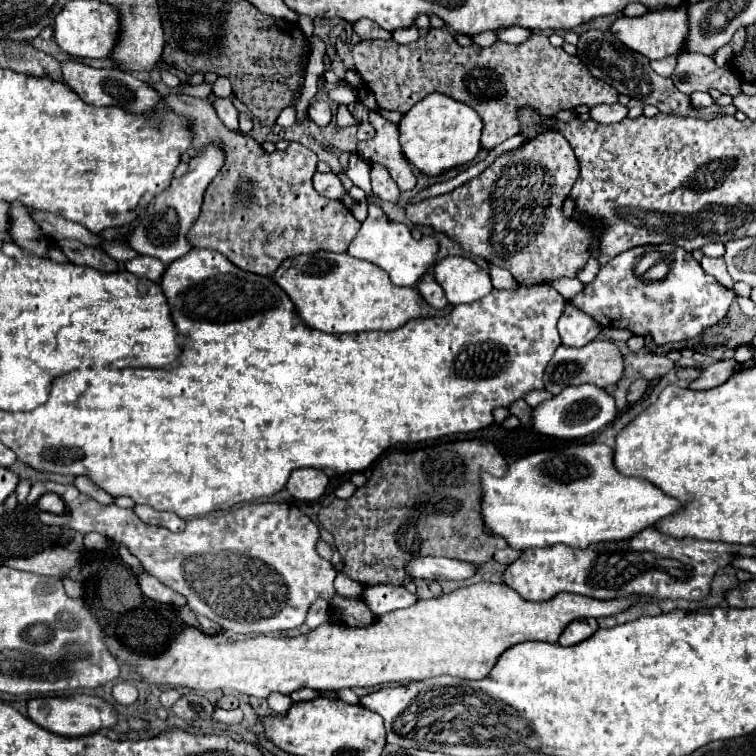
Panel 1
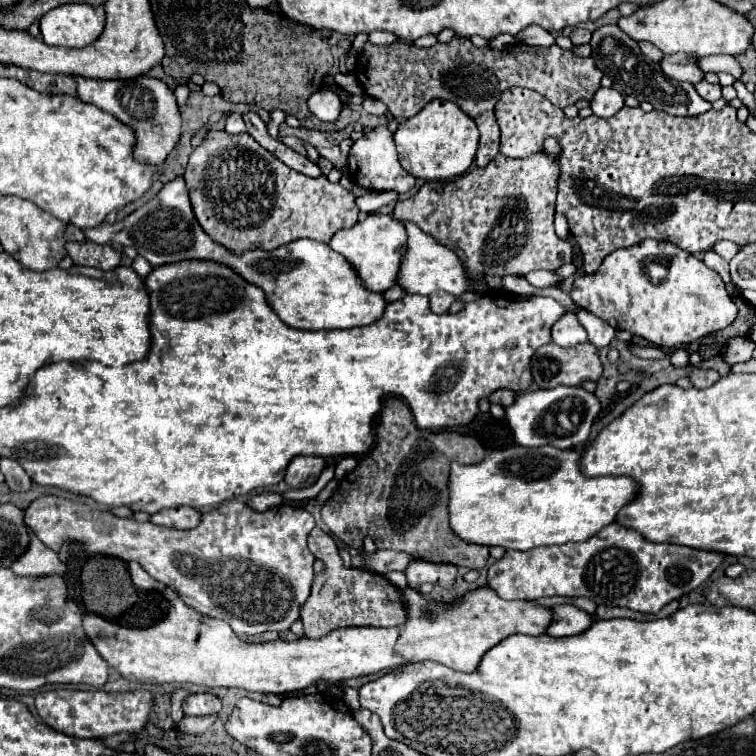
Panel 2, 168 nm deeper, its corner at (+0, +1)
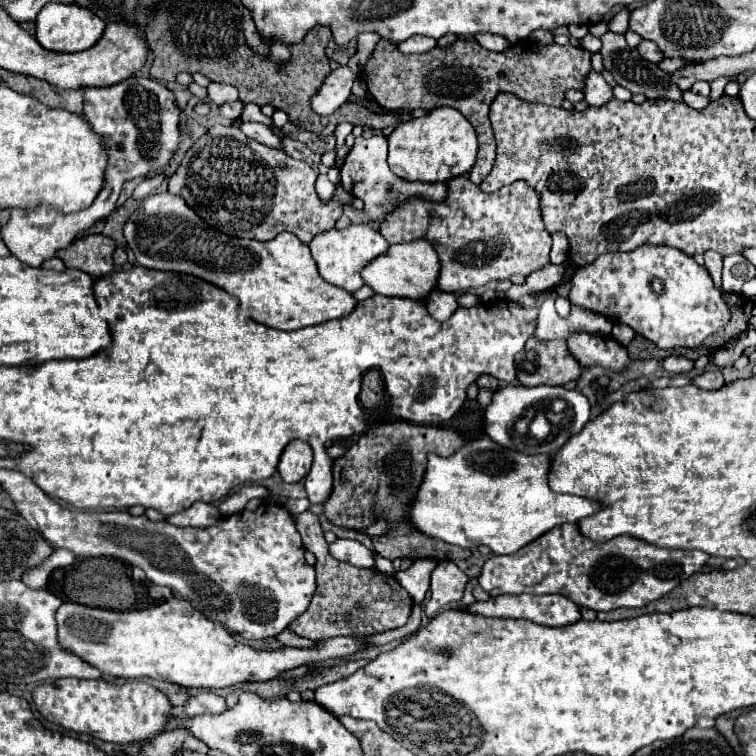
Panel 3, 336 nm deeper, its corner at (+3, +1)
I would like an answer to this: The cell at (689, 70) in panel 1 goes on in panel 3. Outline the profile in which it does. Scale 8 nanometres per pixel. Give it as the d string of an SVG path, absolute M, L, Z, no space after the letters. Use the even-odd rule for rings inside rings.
M641 41L639 47L637 47L637 51L641 53L641 57L645 57L645 59L651 61L651 63L657 63L657 61L663 59L659 47L657 47L653 41Z

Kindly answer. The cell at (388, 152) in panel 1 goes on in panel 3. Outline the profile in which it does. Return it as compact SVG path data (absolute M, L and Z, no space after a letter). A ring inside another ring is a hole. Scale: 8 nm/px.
M367 135L367 137L355 139L355 145L351 147L341 167L341 185L345 191L353 193L353 197L363 201L363 213L371 221L391 215L393 209L397 209L405 199L411 199L411 197L435 199L437 197L437 185L411 183L391 173L387 165L387 139L383 135Z

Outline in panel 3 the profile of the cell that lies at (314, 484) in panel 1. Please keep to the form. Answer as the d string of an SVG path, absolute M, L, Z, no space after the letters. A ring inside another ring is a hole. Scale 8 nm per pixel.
M293 439L293 443L289 443L289 447L285 447L285 451L281 453L277 469L285 483L297 483L307 477L311 463L313 463L311 447L301 439Z

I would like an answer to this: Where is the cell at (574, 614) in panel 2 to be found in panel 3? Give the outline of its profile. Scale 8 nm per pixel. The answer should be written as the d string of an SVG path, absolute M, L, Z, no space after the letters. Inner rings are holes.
M499 595L465 607L485 617L529 619L547 627L563 627L581 619L577 603L563 595Z

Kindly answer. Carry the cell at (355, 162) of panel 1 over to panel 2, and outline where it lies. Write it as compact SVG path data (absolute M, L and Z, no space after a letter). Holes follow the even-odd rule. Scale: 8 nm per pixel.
M410 221L402 223L408 231L408 251L406 251L406 257L402 259L400 275L398 275L398 285L402 289L406 289L408 293L420 293L420 295L430 295L434 291L446 291L454 297L460 297L464 293L486 295L490 291L484 281L468 275L468 269L464 267L464 263L460 263L460 259L454 255L454 251L450 251L448 247L440 245L436 239L432 239L430 235L420 231L414 223Z

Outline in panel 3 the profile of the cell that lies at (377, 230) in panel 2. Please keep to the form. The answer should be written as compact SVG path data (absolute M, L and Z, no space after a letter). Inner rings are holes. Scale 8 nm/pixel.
M349 225L347 229L329 229L325 233L315 235L315 239L309 243L311 255L317 263L319 275L327 281L333 283L349 293L357 291L359 287L363 287L363 279L361 279L361 269L371 263L377 255L385 253L389 247L389 243L385 241L385 237L371 225Z

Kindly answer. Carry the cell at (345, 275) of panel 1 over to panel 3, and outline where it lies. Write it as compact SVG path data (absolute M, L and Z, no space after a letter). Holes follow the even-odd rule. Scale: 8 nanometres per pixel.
M155 193L155 195L149 195L145 201L141 201L139 209L125 223L125 241L129 249L135 253L135 259L139 265L147 269L185 273L185 275L205 279L207 283L213 283L215 287L221 287L223 291L233 295L241 305L247 305L249 317L253 321L273 329L295 331L295 329L311 327L317 323L325 323L329 319L345 317L357 305L351 293L321 279L309 247L305 243L301 245L301 241L295 235L279 233L275 239L265 243L255 239L229 237L213 227L207 227L207 223L181 197L171 193Z

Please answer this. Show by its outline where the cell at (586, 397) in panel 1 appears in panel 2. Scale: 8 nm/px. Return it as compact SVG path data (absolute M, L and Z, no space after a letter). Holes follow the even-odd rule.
M560 385L556 389L518 393L514 405L506 407L506 421L518 445L524 447L554 445L558 449L568 449L568 447L578 447L588 443L590 427L600 411L602 411L602 403L594 393L582 387Z

